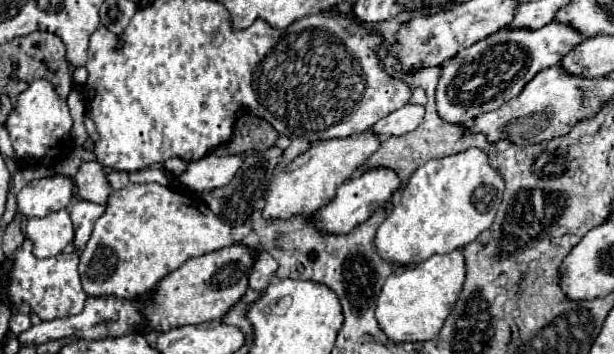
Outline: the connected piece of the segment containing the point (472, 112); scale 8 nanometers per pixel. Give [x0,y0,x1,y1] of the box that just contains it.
[436,21,584,127]

